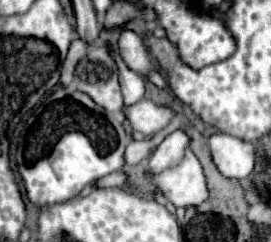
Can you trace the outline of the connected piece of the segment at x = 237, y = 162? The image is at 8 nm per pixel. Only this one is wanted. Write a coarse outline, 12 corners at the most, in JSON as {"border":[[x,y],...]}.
{"border":[[216,132],[212,160],[226,178],[254,170],[254,144]]}

